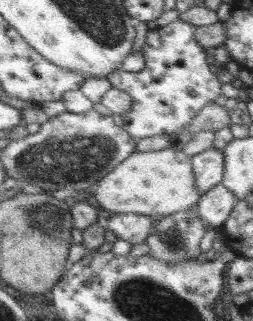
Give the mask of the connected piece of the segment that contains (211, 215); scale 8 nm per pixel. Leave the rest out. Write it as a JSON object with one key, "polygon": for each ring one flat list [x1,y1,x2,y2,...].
{"polygon":[[220,183,200,196,198,215,212,227,222,229,237,200,232,191]]}

